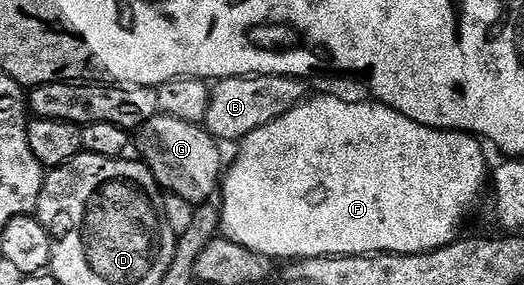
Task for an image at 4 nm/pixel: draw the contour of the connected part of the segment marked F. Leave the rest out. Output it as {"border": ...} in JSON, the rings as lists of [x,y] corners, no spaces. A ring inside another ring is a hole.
{"border":[[[318,95],[307,97],[302,102],[295,105],[288,113],[284,113],[284,117],[276,117],[268,125],[264,125],[260,129],[256,129],[246,139],[241,140],[240,146],[237,148],[238,160],[234,164],[229,164],[228,170],[225,172],[222,183],[222,231],[225,238],[236,241],[236,245],[244,245],[253,251],[258,250],[261,255],[269,255],[275,261],[281,259],[290,259],[289,261],[297,261],[299,259],[316,259],[319,255],[369,255],[371,253],[385,253],[387,255],[422,255],[425,251],[435,251],[441,247],[446,247],[449,243],[455,242],[459,238],[458,230],[462,227],[462,222],[470,215],[470,210],[478,203],[478,198],[482,195],[482,190],[488,187],[488,167],[486,171],[486,155],[482,152],[483,144],[479,142],[475,136],[464,131],[443,131],[437,127],[425,127],[416,121],[412,121],[408,117],[404,117],[404,113],[400,113],[396,109],[392,109],[386,103],[377,101],[369,101],[370,103],[349,103],[346,99],[337,99],[334,95]]]}

